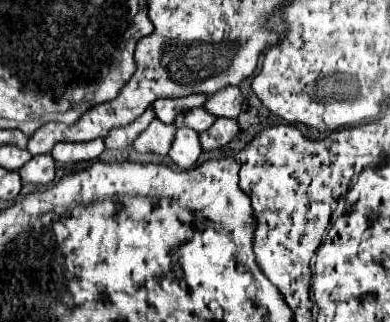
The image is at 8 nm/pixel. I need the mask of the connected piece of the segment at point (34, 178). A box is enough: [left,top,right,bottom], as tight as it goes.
[18,153,56,185]

